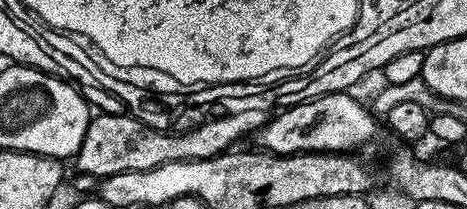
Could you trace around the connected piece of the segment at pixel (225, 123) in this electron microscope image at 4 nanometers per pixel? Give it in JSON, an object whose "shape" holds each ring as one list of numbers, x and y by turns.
{"shape":[[241,109,241,113,219,113,219,116,208,117,202,123,190,127,188,131,172,133,158,131,145,125,142,118,134,115,108,115,99,113,91,120,85,133,85,141,81,141,81,149,77,156,78,170,98,177,153,169,157,165,165,165,173,161,197,161,221,155,232,150,238,139,254,136,261,130,269,118,268,112,261,109]]}

